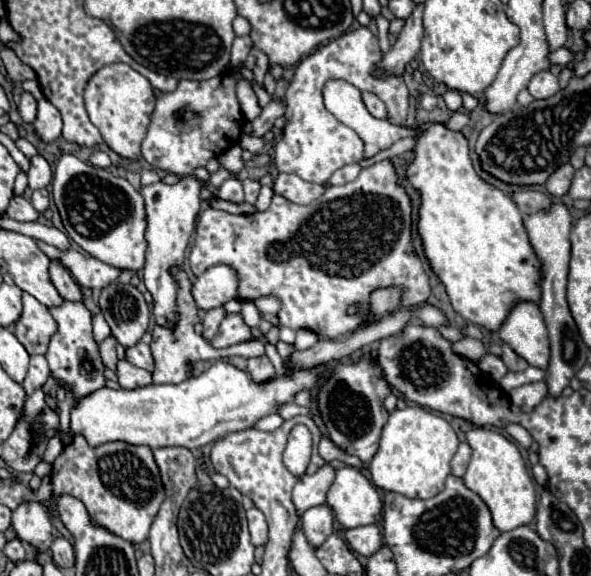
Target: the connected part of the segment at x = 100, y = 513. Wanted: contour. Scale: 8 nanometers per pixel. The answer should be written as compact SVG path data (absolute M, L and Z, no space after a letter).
M81 435L73 439L73 443L69 443L65 451L61 451L61 455L55 459L51 469L51 483L55 497L69 493L81 499L97 525L131 543L141 543L147 539L157 509L165 499L161 477L149 447L129 445L121 441L89 447Z

